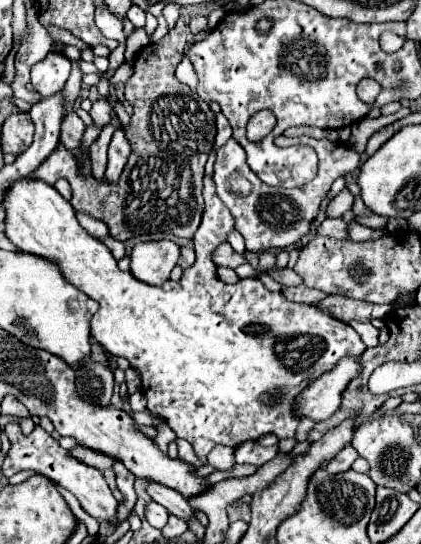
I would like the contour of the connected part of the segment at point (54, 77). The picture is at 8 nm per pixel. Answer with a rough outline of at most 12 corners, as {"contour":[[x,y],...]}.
{"contour":[[49,53],[31,69],[31,85],[43,97],[63,91],[69,59]]}

